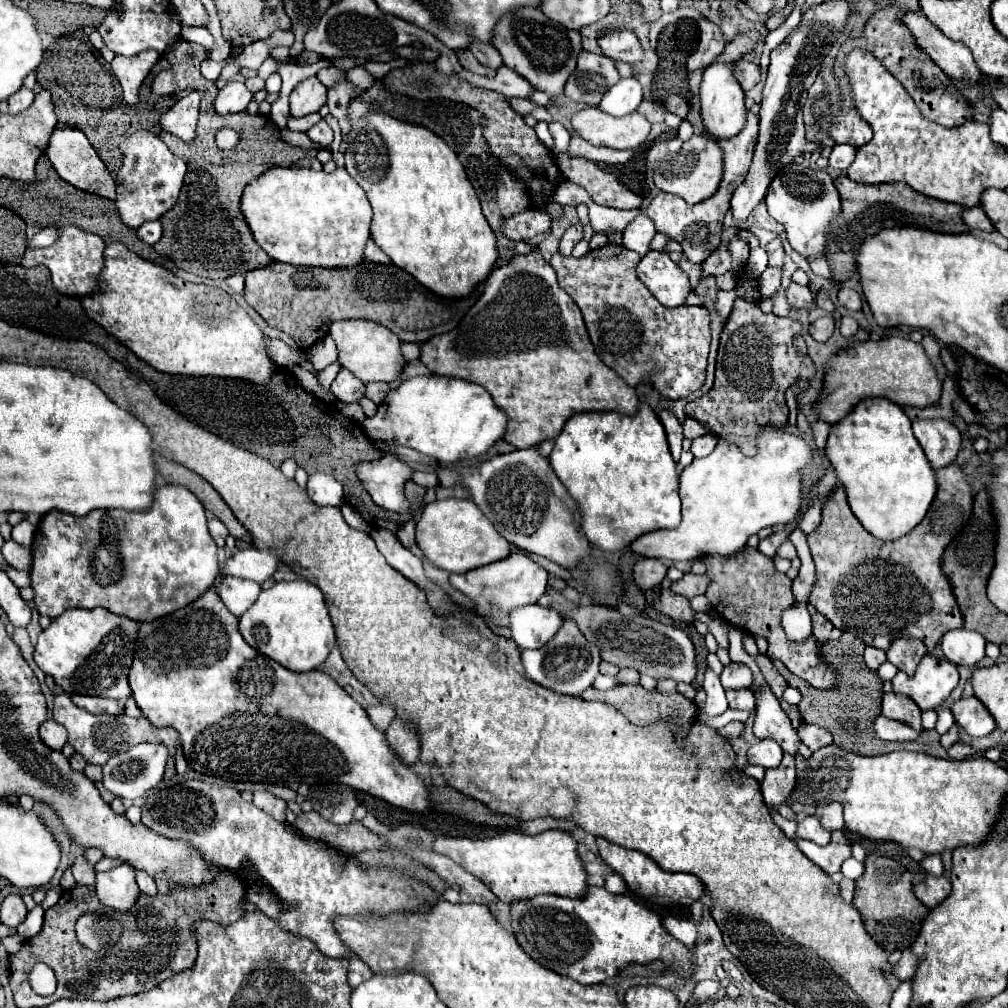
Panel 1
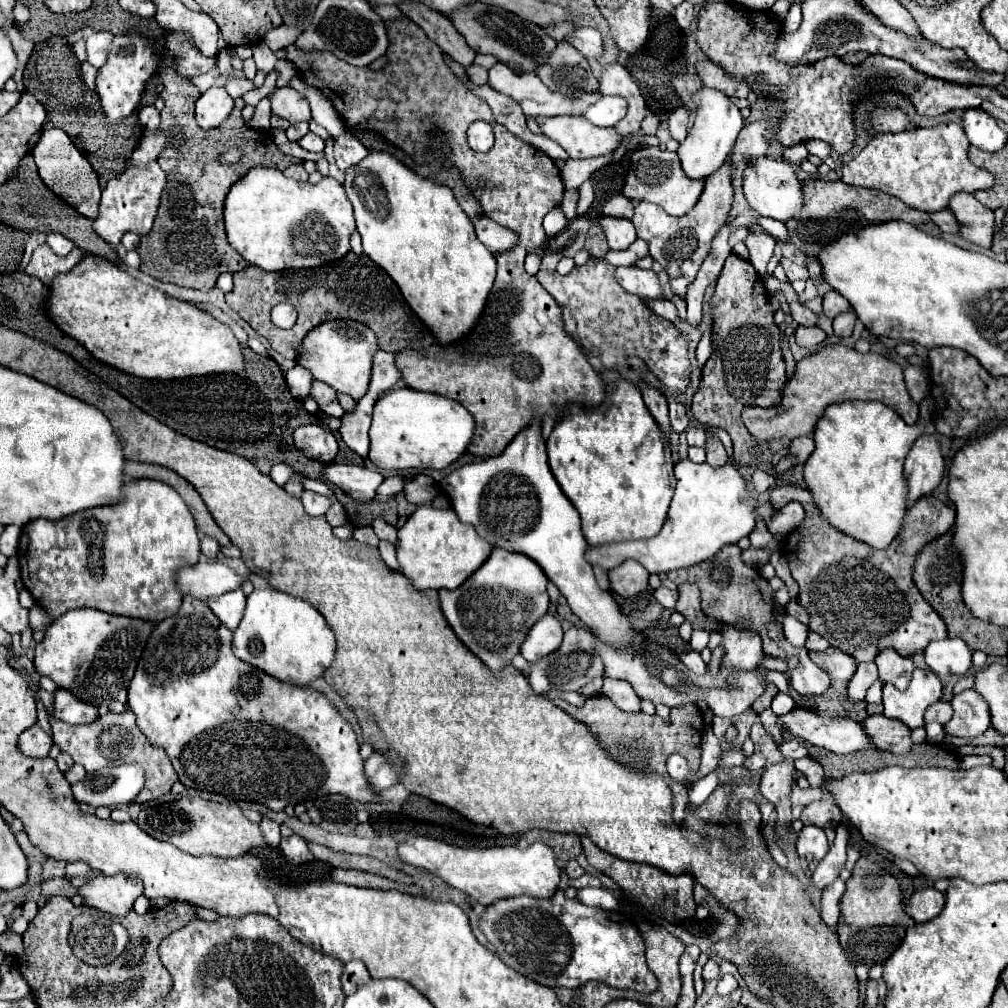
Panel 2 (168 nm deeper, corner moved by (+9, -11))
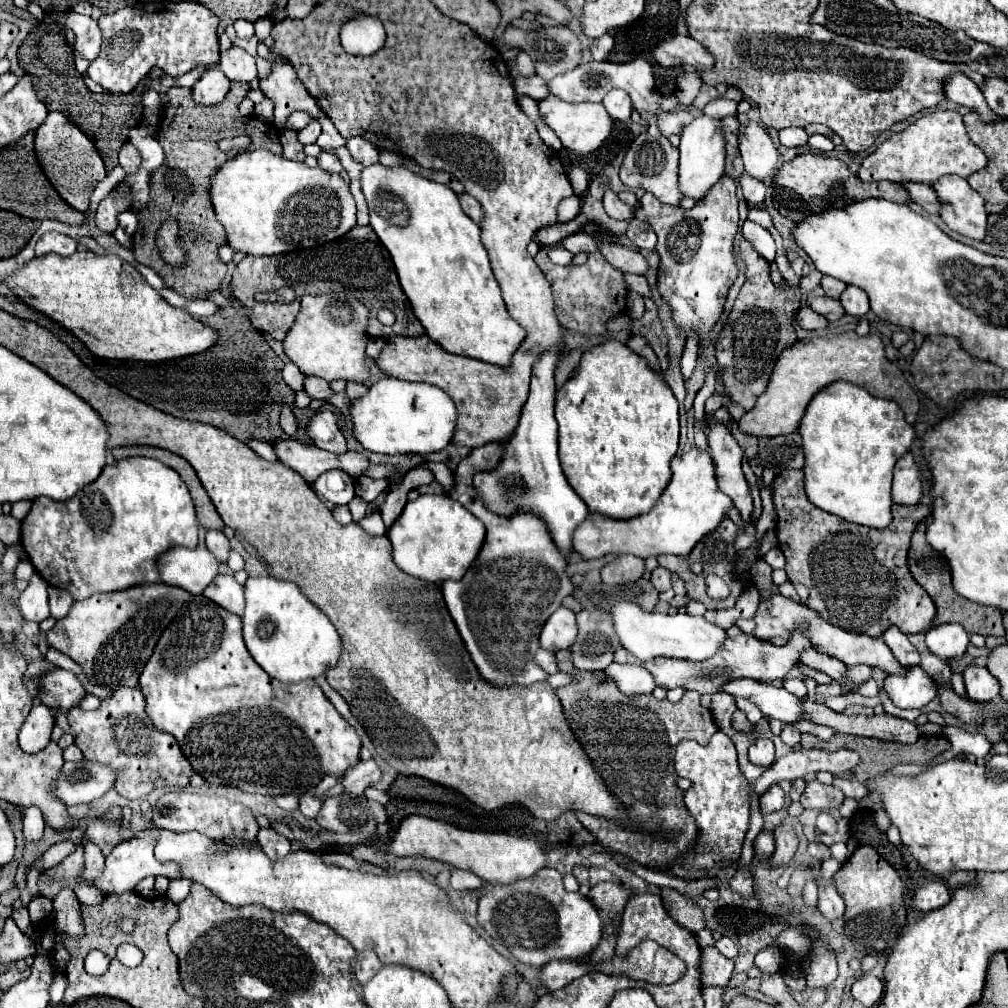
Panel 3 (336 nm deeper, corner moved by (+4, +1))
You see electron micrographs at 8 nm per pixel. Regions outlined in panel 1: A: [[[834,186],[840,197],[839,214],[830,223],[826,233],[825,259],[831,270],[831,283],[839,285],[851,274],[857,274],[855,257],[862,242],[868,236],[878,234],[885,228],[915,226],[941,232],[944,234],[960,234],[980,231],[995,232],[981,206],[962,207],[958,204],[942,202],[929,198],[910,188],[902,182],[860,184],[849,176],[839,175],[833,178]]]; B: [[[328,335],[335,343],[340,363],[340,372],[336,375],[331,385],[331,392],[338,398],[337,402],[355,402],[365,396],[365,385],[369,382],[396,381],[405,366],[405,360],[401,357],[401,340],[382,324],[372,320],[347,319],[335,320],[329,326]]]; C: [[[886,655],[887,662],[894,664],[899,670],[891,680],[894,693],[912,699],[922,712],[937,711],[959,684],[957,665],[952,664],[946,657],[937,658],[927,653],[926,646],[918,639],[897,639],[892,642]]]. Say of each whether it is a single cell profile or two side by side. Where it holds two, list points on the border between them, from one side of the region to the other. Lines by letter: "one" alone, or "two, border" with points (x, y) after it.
A: two, border (964, 207), (960, 214), (961, 219), (972, 230)
B: two, border (341, 368), (344, 367), (350, 371), (364, 385)
C: two, border (927, 653), (921, 658), (911, 676), (904, 671), (899, 671)

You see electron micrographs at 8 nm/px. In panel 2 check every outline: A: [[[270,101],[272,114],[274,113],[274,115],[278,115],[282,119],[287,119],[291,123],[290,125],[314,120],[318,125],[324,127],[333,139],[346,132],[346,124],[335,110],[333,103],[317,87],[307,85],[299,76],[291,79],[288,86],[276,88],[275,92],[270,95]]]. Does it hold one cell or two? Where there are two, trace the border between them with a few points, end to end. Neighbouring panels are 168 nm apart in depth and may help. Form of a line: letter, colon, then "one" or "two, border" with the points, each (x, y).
A: two, border (288, 86), (293, 87), (306, 99), (312, 119)

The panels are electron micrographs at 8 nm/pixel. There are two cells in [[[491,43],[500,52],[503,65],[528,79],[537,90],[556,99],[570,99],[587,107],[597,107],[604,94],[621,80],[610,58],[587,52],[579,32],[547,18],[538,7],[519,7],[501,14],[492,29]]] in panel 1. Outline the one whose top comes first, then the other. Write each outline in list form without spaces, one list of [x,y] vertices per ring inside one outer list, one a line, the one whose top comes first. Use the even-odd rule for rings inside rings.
[[[519,7],[500,15],[492,29],[492,46],[500,52],[503,65],[528,79],[537,90],[562,98],[565,81],[576,69],[582,37],[560,22],[547,18],[538,7]]]
[[[582,49],[576,69],[565,81],[562,98],[597,107],[604,94],[621,80],[620,76],[610,58]]]

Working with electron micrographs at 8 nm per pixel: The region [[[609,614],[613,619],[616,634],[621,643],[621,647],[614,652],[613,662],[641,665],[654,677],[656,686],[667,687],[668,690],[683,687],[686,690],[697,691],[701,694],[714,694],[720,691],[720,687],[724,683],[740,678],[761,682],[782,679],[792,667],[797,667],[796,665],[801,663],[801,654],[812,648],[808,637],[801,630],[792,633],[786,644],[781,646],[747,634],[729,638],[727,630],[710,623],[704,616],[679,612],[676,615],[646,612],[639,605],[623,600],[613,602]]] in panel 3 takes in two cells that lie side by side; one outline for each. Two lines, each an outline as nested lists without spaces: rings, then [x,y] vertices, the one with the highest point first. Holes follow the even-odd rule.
[[[623,600],[613,602],[609,614],[613,619],[621,647],[625,647],[641,661],[648,661],[654,657],[704,661],[714,656],[721,649],[721,644],[729,639],[727,630],[710,623],[704,616],[679,612],[676,615],[646,612],[639,605]]]
[[[801,630],[792,633],[785,645],[777,646],[767,640],[761,640],[747,634],[740,634],[736,638],[729,638],[721,644],[714,656],[704,661],[691,661],[687,659],[675,659],[669,657],[654,657],[648,661],[641,661],[626,650],[619,647],[614,652],[613,662],[620,664],[641,665],[654,677],[656,686],[667,687],[668,690],[683,687],[686,690],[697,691],[701,694],[714,694],[720,691],[724,683],[748,678],[755,681],[771,682],[774,679],[782,679],[792,667],[801,663],[801,654],[812,648],[808,637]]]

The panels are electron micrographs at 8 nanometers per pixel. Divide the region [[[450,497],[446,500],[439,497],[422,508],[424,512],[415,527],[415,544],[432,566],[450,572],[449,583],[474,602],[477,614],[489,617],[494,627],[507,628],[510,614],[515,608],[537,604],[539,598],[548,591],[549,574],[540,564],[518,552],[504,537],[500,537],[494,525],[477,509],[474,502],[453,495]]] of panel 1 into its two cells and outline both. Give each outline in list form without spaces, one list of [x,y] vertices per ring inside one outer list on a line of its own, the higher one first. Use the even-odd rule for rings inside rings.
[[[453,495],[450,497],[446,500],[439,497],[422,508],[424,512],[415,527],[415,544],[424,558],[432,566],[455,574],[464,574],[479,566],[507,558],[513,546],[504,537],[500,537],[476,504],[470,499],[459,499]]]
[[[513,548],[504,560],[479,566],[464,574],[450,573],[449,583],[474,602],[477,614],[489,617],[494,627],[507,628],[510,614],[515,608],[537,604],[539,598],[548,591],[548,576],[540,564]]]

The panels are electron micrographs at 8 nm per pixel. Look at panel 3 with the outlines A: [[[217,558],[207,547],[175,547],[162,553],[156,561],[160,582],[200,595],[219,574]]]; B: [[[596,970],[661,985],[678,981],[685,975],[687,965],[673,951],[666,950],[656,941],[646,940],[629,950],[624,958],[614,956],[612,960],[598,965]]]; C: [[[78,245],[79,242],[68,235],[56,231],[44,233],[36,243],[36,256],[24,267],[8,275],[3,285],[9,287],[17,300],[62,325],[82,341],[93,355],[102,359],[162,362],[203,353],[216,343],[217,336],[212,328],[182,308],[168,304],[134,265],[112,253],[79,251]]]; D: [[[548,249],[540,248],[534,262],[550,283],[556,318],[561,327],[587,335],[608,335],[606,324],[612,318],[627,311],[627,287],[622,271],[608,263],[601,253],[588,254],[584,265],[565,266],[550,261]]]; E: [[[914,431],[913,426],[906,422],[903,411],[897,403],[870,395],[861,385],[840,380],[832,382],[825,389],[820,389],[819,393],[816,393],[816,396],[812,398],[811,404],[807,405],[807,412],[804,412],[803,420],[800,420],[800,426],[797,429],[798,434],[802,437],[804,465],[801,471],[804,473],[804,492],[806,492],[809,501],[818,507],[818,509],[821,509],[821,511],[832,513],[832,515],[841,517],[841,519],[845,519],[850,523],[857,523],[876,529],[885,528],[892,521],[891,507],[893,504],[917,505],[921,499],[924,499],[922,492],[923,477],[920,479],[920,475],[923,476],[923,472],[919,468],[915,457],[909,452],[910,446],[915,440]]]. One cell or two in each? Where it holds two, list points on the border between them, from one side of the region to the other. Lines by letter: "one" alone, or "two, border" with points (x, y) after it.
A: one
B: one
C: two, border (77, 250), (67, 256), (57, 253), (36, 256)
D: one
E: two, border (908, 452), (895, 463), (892, 470), (890, 493), (893, 503)

